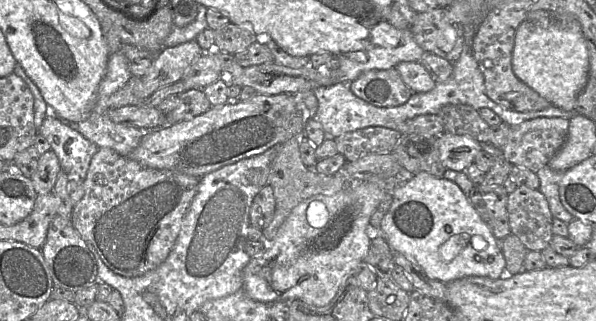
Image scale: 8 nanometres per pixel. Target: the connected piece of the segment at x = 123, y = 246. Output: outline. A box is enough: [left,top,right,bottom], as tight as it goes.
[72,147,200,278]

